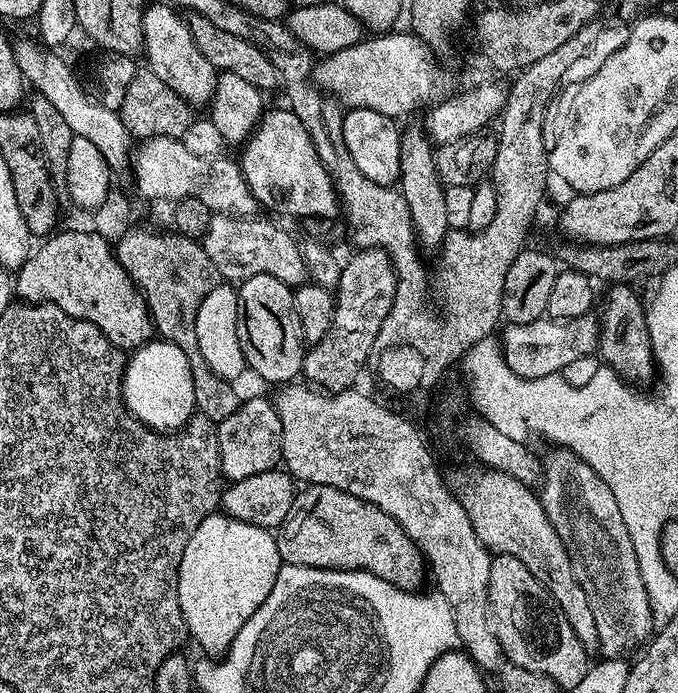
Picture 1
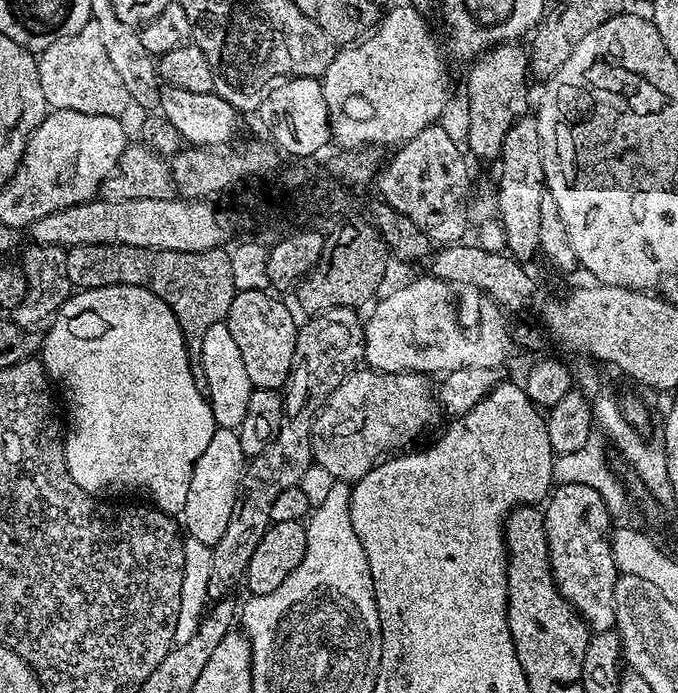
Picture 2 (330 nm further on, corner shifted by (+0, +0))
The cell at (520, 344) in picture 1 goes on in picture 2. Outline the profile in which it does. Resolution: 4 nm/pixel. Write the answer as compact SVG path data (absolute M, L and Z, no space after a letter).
M357 370L352 375L345 378L341 384L334 389L328 396L328 401L324 403L324 409L316 415L316 422L312 426L312 454L318 468L332 475L331 479L336 482L355 482L361 480L368 471L379 464L389 454L395 453L397 450L404 450L409 447L411 440L416 440L424 432L427 424L432 424L436 420L436 410L438 412L438 400L434 395L434 388L428 385L429 377L418 372L378 372L375 370Z

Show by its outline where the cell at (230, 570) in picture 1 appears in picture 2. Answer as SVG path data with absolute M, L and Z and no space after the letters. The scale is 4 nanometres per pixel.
M217 428L194 466L190 490L186 493L182 509L182 524L191 539L211 546L218 542L218 538L222 538L222 534L226 534L230 514L236 508L240 494L240 474L245 463L239 431L235 428Z

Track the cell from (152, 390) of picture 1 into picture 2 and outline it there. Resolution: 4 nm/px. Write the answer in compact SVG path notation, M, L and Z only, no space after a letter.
M119 284L105 288L86 288L83 292L87 296L96 296L96 300L82 300L82 306L78 306L76 316L68 312L68 324L76 320L72 328L77 328L78 332L72 332L72 336L76 336L76 356L80 356L80 360L72 360L72 352L68 352L68 364L62 364L62 370L54 376L55 383L57 385L60 383L64 387L65 394L72 399L72 409L68 412L69 420L66 420L64 438L64 457L66 466L70 470L70 478L74 478L74 482L78 482L82 490L93 494L104 494L107 488L145 488L152 495L151 503L158 506L161 512L179 513L186 502L186 493L190 490L190 478L194 466L217 429L216 420L212 417L212 408L208 404L205 393L198 387L197 377L196 380L192 377L192 368L188 365L188 352L184 349L186 347L184 335L180 333L178 322L166 306L166 302L150 294L150 290L129 284Z

